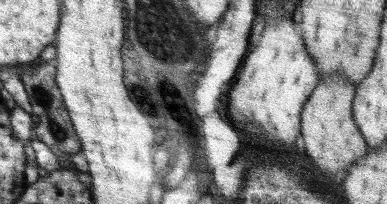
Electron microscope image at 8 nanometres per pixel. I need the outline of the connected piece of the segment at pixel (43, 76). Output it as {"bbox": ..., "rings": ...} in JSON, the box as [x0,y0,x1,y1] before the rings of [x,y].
{"bbox":[22,62,81,153],"rings":[[[39,62],[32,74],[24,75],[22,80],[25,91],[32,106],[31,116],[35,119],[33,132],[35,138],[49,147],[56,147],[65,153],[77,153],[81,151],[81,144],[76,130],[71,123],[66,105],[62,100],[59,88],[55,82],[56,66],[54,62]]]}

